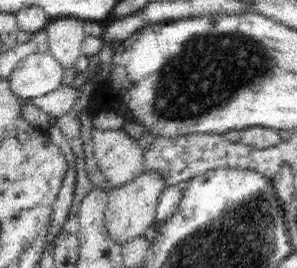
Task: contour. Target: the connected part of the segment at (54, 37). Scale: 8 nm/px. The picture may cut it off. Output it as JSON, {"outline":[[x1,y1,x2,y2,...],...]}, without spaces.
{"outline":[[70,16,50,18,46,24,48,51,63,66,64,70,74,67,82,54,81,44,85,21]]}

